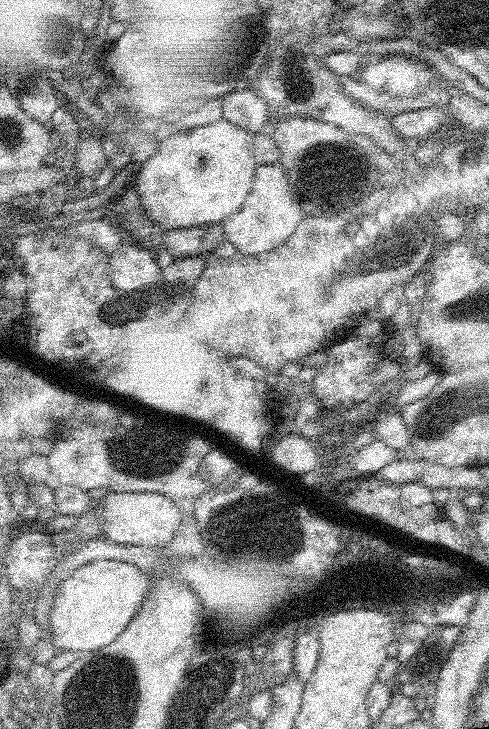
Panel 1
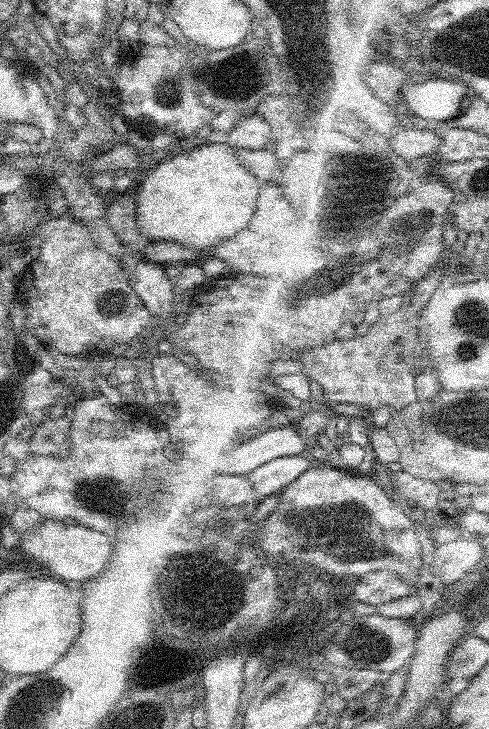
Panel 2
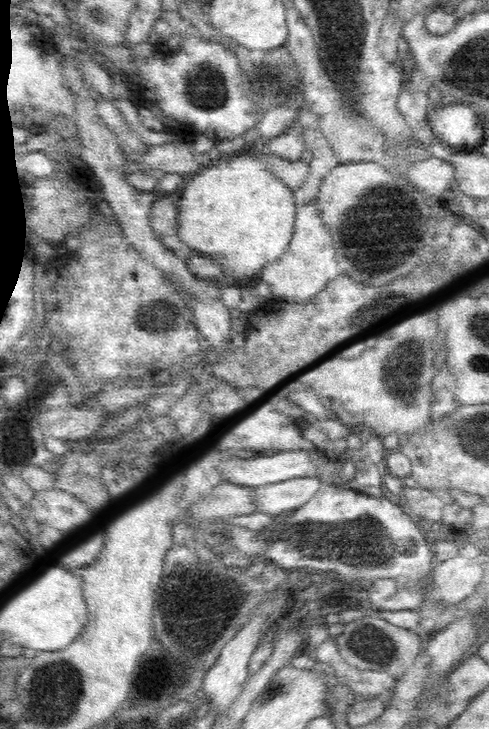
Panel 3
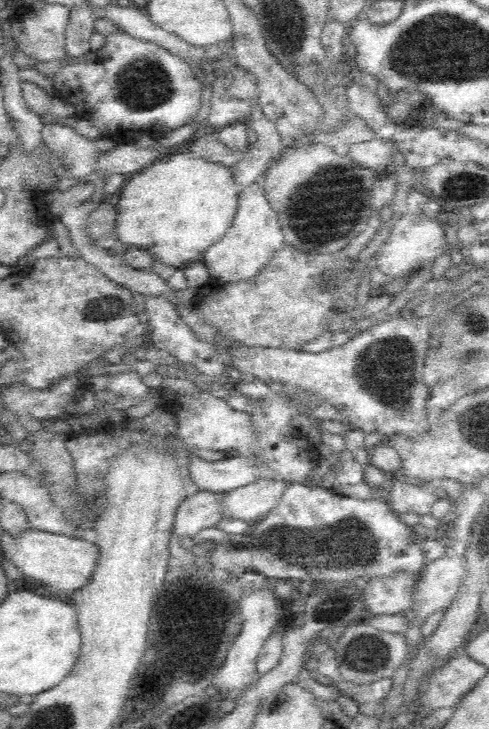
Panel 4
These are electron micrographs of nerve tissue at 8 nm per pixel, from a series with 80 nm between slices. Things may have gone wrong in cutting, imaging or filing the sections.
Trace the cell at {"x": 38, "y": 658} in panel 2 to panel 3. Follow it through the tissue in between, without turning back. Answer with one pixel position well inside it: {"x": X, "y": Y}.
{"x": 33, "y": 607}

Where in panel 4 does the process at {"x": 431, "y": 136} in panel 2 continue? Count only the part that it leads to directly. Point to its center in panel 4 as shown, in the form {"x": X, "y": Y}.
{"x": 376, "y": 155}

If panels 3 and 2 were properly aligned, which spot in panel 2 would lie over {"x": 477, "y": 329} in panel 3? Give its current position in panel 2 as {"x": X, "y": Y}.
{"x": 466, "y": 316}

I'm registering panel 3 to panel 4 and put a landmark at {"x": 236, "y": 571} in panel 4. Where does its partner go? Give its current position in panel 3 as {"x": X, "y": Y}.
{"x": 244, "y": 565}

